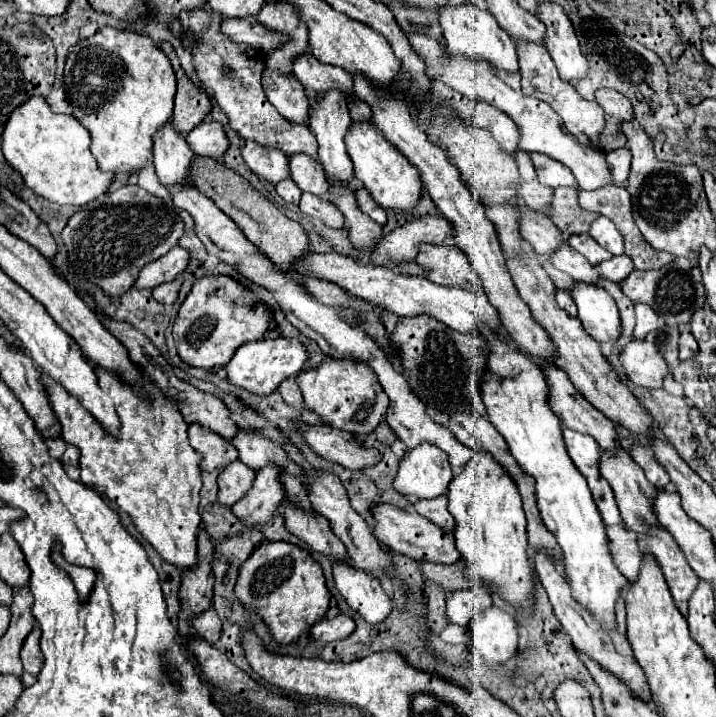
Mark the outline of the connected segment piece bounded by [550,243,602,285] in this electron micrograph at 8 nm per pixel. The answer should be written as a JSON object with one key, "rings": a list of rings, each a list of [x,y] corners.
{"rings":[[[564,243],[550,259],[552,259],[556,269],[568,273],[576,281],[582,281],[582,283],[588,283],[588,285],[598,285],[598,281],[602,277],[598,267],[590,265],[586,261],[586,257],[576,253],[576,249],[572,249],[568,243]]]}

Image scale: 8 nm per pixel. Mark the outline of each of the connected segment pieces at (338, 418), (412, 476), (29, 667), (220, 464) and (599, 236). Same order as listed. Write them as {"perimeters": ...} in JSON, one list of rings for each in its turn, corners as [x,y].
{"perimeters":[[[[324,357],[324,361],[316,369],[306,369],[298,373],[296,381],[300,385],[308,409],[318,413],[332,427],[348,431],[358,439],[362,439],[378,427],[390,403],[370,365],[356,359],[336,361],[332,357]]],[[[420,443],[402,457],[394,485],[396,491],[414,501],[418,497],[432,499],[444,495],[450,481],[452,467],[448,455],[432,443]]],[[[36,625],[32,629],[32,633],[26,637],[24,647],[22,647],[22,665],[24,665],[24,671],[28,671],[32,675],[38,675],[40,665],[44,661],[38,643],[40,643],[40,627]]],[[[190,425],[188,435],[190,435],[190,445],[202,455],[200,461],[202,471],[224,469],[228,461],[238,459],[236,447],[230,441],[224,441],[224,437],[220,437],[212,429],[204,429],[202,425]]],[[[598,217],[592,227],[590,227],[590,235],[612,255],[622,255],[624,253],[624,241],[620,237],[620,231],[616,229],[616,225],[608,219],[608,217]]]]}

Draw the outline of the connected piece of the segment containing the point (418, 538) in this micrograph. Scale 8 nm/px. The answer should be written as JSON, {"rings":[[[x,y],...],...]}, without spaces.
{"rings":[[[378,505],[374,511],[376,517],[376,539],[384,545],[388,545],[392,551],[408,555],[416,561],[430,561],[430,563],[444,563],[452,565],[460,559],[460,553],[454,545],[454,535],[450,531],[440,529],[426,517],[418,515],[416,511],[408,513],[404,509],[392,507],[392,505]]]}

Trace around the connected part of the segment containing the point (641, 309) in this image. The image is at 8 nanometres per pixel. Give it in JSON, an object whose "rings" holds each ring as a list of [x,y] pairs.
{"rings":[[[636,303],[636,329],[634,329],[634,337],[636,339],[644,339],[650,331],[660,329],[664,323],[662,319],[656,315],[656,311],[644,303]]]}

